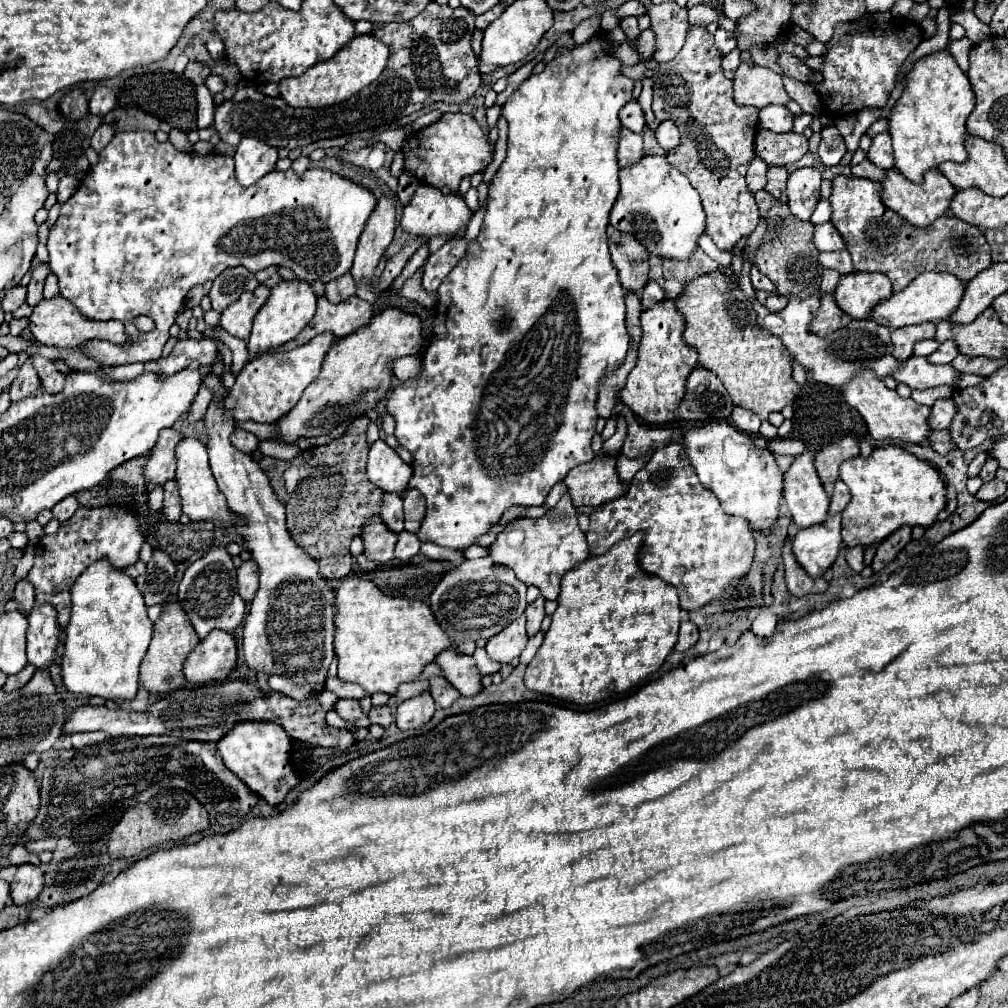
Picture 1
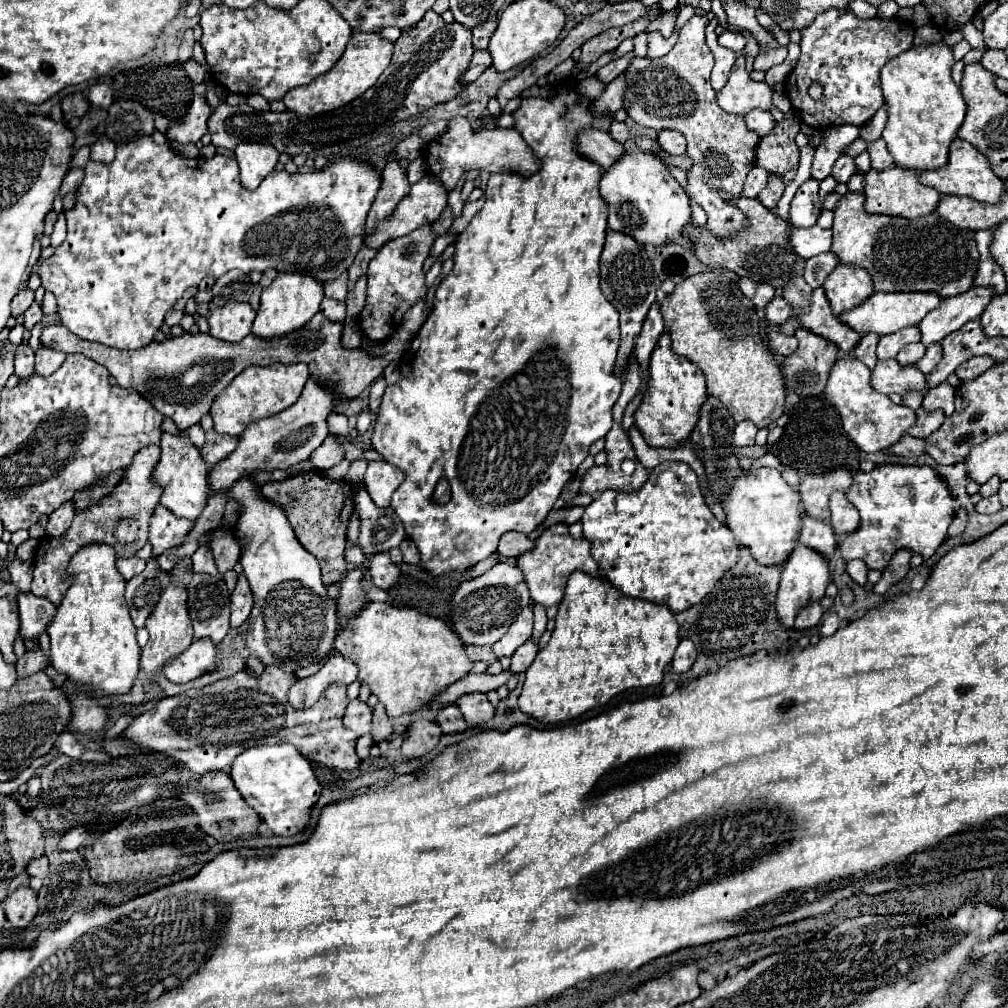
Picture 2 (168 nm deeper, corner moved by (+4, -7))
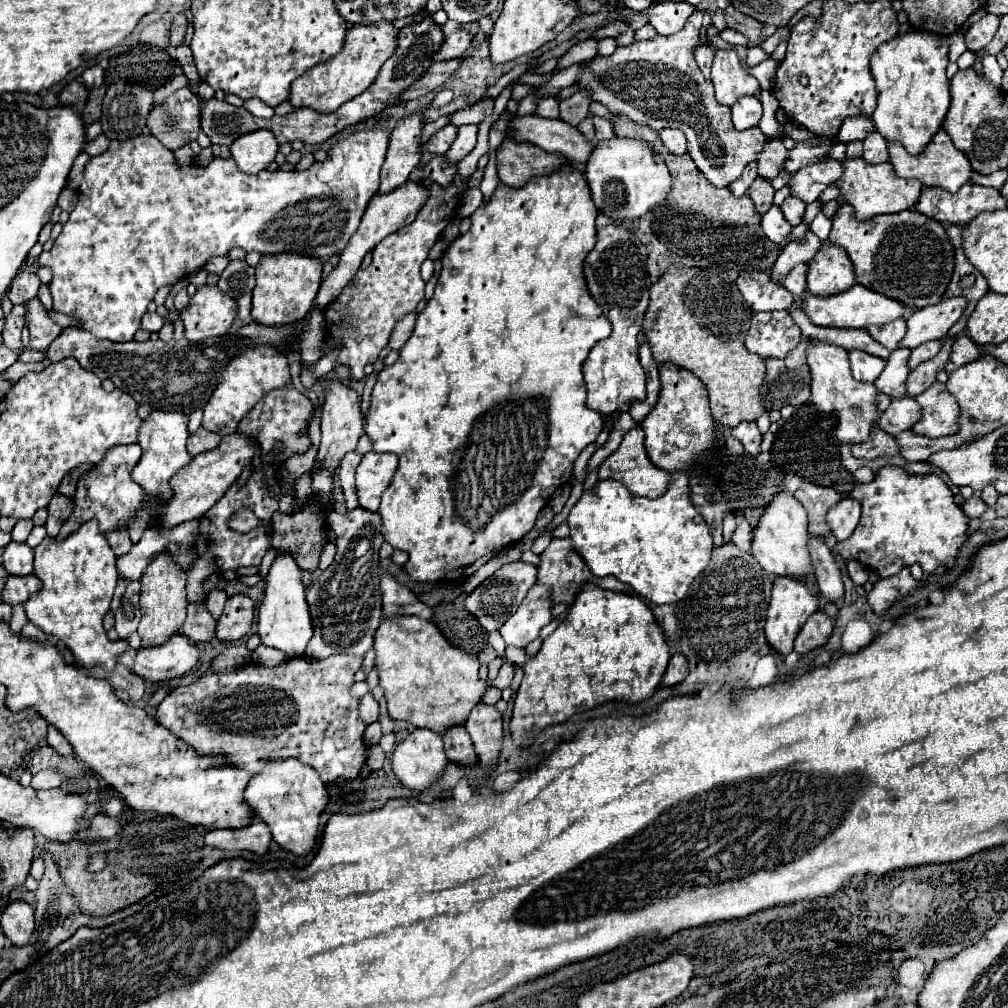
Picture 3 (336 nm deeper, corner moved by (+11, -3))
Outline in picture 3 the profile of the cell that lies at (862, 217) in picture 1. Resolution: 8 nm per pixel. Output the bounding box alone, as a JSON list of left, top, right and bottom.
[828,201,954,309]

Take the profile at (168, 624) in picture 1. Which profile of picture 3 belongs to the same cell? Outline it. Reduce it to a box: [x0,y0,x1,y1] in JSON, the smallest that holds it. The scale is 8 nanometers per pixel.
[138,553,186,647]

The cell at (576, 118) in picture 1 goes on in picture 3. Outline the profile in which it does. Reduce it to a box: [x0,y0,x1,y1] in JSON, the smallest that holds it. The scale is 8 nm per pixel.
[366,165,612,581]

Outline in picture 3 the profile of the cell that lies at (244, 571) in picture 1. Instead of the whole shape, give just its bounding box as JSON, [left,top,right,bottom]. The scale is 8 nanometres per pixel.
[216,593,256,641]

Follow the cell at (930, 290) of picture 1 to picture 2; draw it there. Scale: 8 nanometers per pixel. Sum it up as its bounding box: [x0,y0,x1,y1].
[841,293,941,335]

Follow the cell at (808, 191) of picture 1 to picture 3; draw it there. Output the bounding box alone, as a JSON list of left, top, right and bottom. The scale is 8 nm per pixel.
[782,195,806,225]

